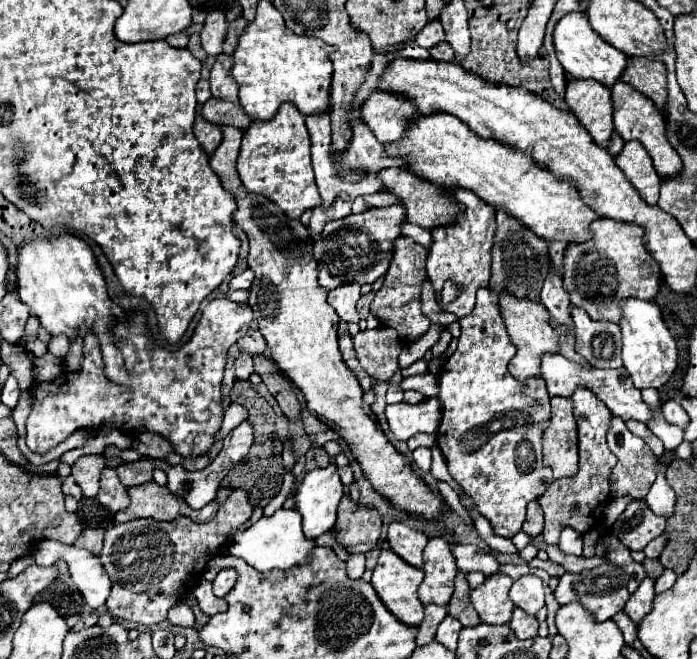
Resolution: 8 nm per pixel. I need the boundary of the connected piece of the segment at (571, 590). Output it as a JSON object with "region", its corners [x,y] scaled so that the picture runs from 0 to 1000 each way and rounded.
{"region":[[[869,853],[864,859],[838,865],[832,871],[812,868],[803,877],[803,886],[795,895],[795,904],[798,904],[801,917],[815,917],[821,910],[829,910],[841,926],[855,932],[858,944],[867,944],[867,941],[875,941],[881,932],[887,932],[892,926],[892,920],[898,920],[898,914],[904,907],[904,898],[898,889],[901,889],[901,871],[895,871],[895,865],[890,865],[890,859]]]}

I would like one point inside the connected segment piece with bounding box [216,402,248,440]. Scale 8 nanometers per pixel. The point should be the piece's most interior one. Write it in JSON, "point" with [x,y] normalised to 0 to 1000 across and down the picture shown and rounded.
{"point":[337,628]}

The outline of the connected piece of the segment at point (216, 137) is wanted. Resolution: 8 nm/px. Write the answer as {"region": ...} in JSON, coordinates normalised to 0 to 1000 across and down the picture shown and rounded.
{"region":[[[281,176],[278,206],[284,209],[284,215],[287,215],[287,222],[293,225],[296,234],[304,234],[313,225],[313,219],[319,215],[319,197],[316,197],[316,191],[313,188],[301,188],[290,176]]]}

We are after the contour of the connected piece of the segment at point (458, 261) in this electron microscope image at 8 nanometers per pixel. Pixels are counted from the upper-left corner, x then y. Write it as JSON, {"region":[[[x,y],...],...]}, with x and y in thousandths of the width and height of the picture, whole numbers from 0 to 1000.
{"region":[[[654,285],[646,288],[648,297],[669,313],[669,319],[660,325],[654,340],[646,343],[628,343],[620,349],[620,373],[614,385],[614,422],[631,452],[634,434],[640,425],[651,428],[660,437],[657,452],[648,461],[634,461],[640,473],[654,476],[657,483],[671,480],[680,470],[680,455],[683,455],[683,440],[697,437],[703,425],[703,398],[706,398],[706,361],[712,352],[712,337],[709,337],[709,319],[700,313],[694,303],[689,303],[680,291]]]}

